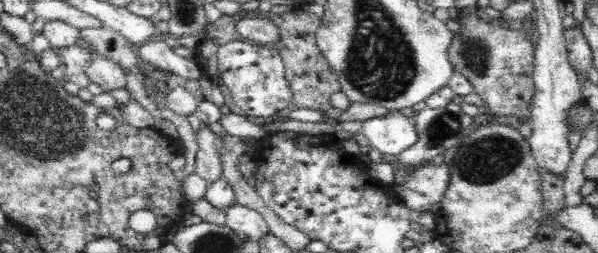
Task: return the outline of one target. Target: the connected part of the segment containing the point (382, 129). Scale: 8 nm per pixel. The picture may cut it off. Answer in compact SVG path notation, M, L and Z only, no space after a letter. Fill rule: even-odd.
M390 111L386 116L364 121L363 134L370 141L370 147L394 156L412 147L418 141L418 132L408 116L406 111Z

